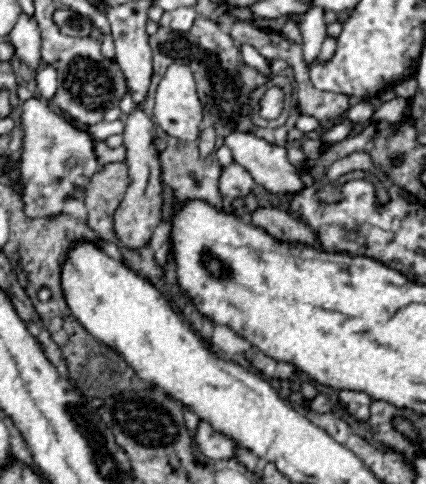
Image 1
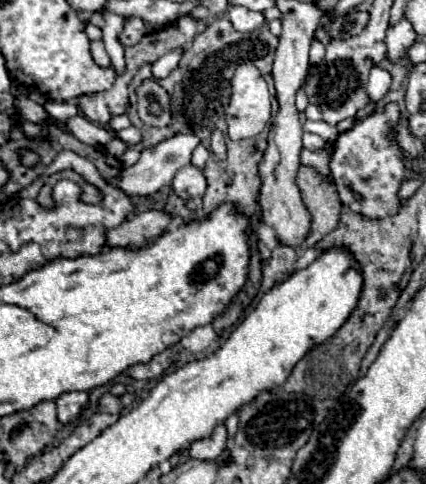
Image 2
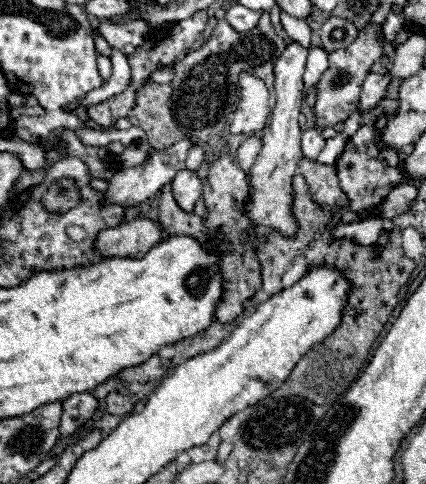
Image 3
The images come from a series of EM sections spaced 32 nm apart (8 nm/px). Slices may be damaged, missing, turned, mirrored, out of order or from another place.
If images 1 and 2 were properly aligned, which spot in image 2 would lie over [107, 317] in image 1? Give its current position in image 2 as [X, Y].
[318, 317]

